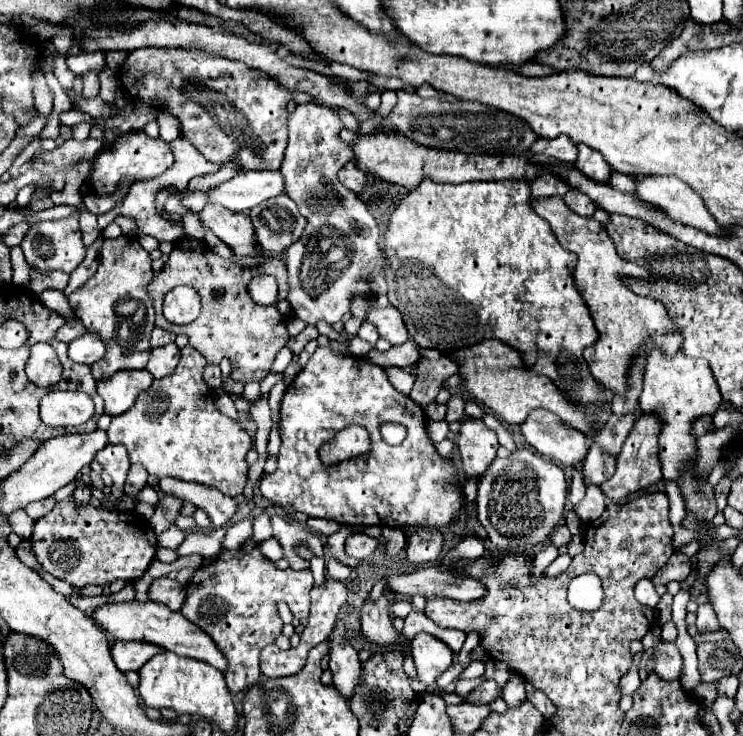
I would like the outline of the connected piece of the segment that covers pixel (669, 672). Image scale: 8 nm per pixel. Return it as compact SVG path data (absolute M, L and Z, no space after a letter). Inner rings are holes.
M659 641L655 651L651 653L651 659L655 663L653 671L655 671L657 677L661 677L661 679L679 679L683 659L681 659L681 655L679 655L679 651L673 643Z

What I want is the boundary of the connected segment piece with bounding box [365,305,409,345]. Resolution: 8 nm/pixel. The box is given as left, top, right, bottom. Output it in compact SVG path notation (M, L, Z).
M371 307L365 321L373 323L379 331L379 335L389 341L391 345L397 345L397 343L405 343L409 339L407 335L407 329L405 329L405 323L399 315L399 311L395 307L383 307L383 309L377 309L377 307Z

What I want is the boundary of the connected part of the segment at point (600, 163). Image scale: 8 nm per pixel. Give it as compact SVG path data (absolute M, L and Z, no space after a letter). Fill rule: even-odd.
M579 145L579 159L575 161L575 167L583 175L587 175L589 179L595 179L599 183L607 183L609 175L611 175L611 167L603 159L603 155L599 155L599 151L595 151L587 145Z

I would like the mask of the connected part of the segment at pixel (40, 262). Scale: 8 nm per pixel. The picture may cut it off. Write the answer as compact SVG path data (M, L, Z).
M71 221L71 231L63 231L63 225L35 223L25 235L21 249L27 263L39 267L39 271L61 269L71 273L85 259L79 221Z

